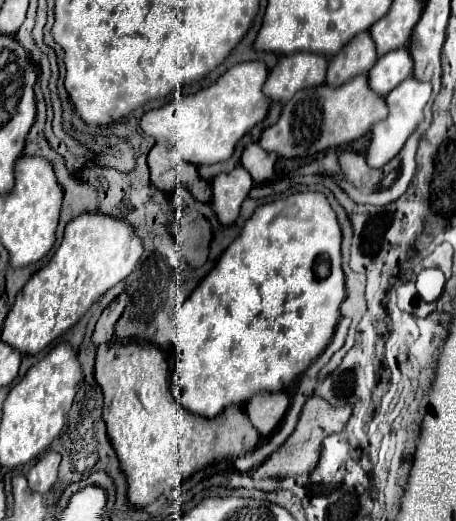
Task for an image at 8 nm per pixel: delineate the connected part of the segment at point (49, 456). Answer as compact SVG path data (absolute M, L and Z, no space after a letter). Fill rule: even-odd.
M50 451L38 459L38 463L28 471L28 483L30 489L38 493L48 493L58 477L58 465L60 465L60 453Z

